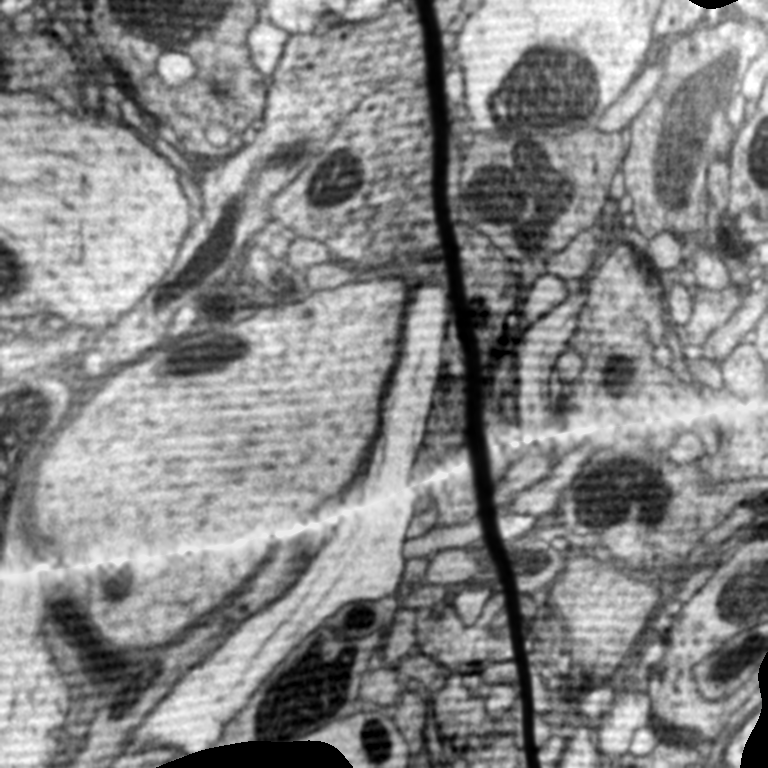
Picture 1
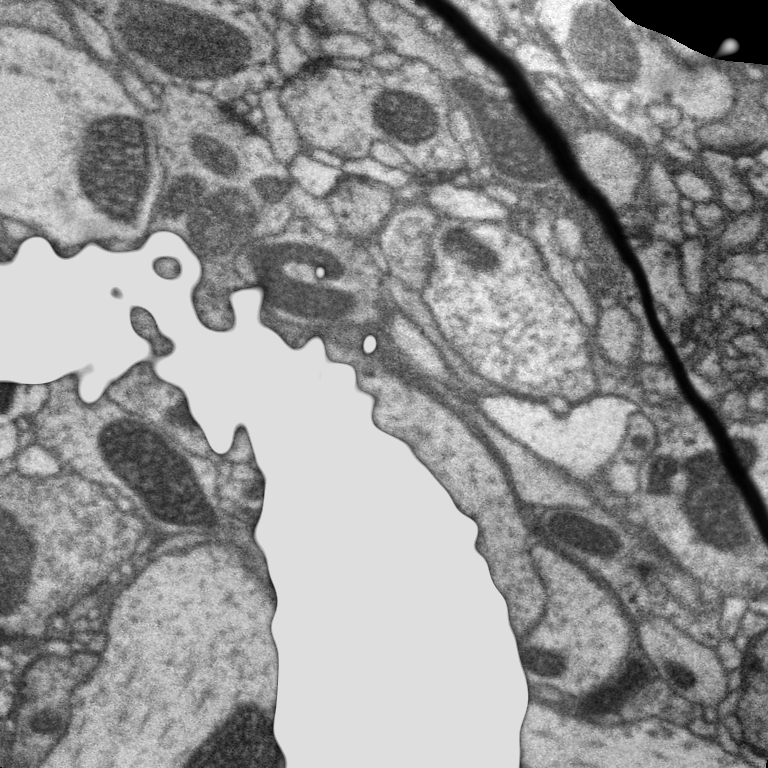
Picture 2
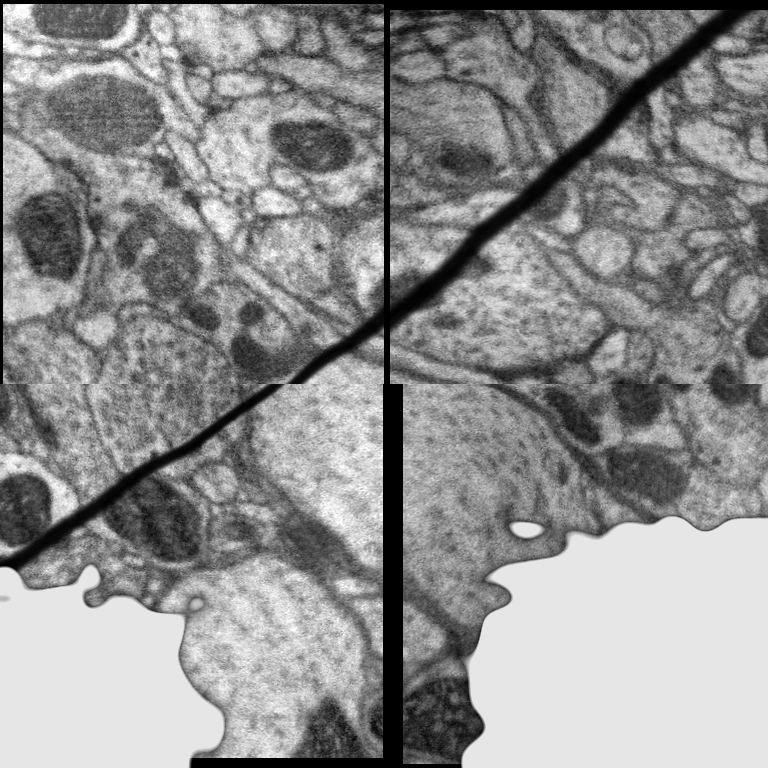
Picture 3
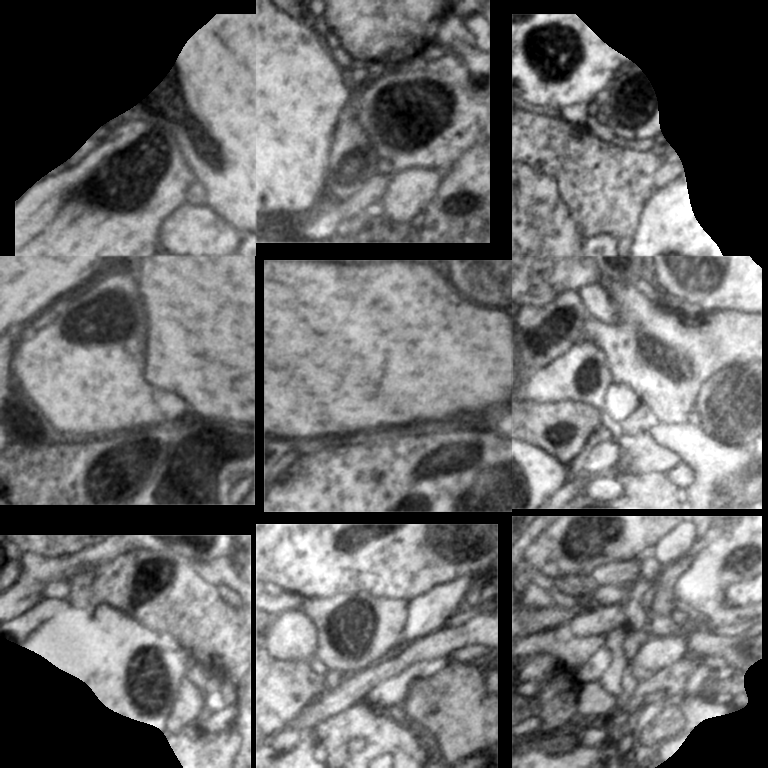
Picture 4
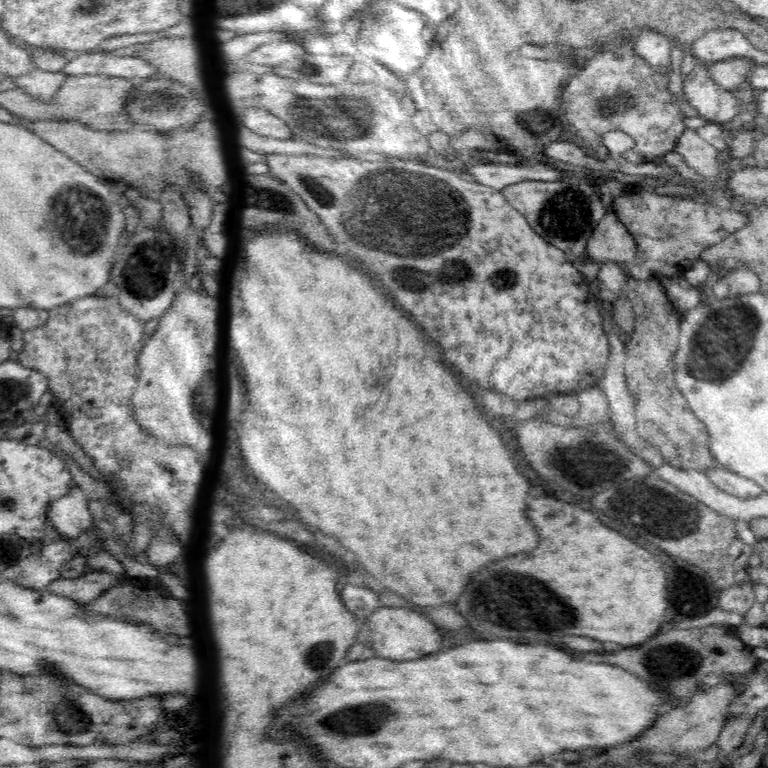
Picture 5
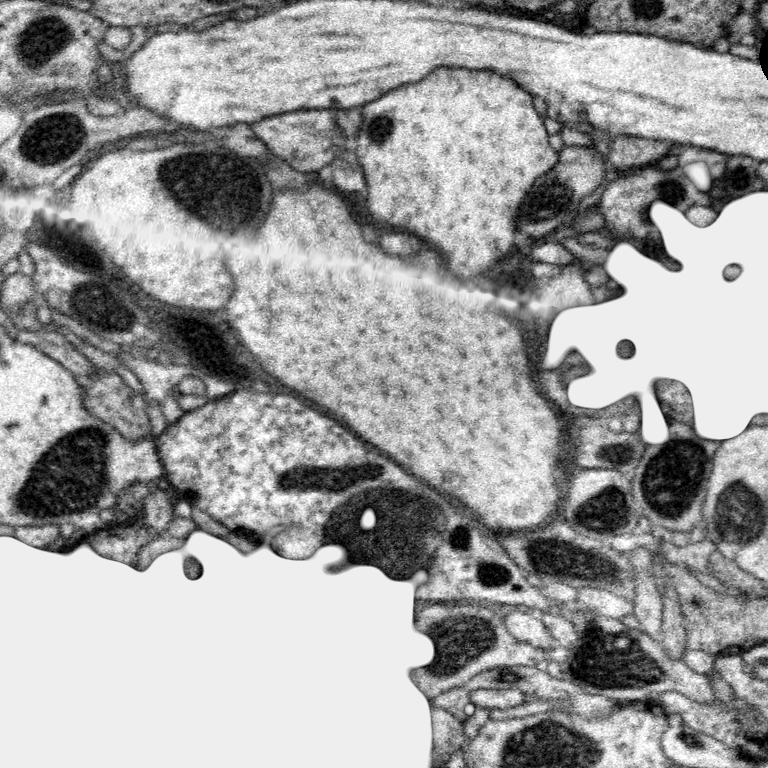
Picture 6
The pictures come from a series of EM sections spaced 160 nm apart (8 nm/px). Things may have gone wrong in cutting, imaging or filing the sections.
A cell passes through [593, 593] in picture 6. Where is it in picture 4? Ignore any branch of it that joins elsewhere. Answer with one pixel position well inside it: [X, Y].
[655, 353]

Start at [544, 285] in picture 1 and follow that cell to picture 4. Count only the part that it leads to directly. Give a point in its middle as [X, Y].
[620, 400]

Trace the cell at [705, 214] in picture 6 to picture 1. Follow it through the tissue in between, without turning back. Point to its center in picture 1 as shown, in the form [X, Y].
[265, 41]

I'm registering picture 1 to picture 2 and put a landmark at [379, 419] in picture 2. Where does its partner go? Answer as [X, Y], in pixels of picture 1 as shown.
[363, 370]

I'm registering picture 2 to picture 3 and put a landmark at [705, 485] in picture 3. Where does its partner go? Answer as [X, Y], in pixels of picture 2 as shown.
[669, 567]

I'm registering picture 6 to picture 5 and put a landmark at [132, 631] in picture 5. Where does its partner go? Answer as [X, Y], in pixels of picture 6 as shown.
[620, 108]

